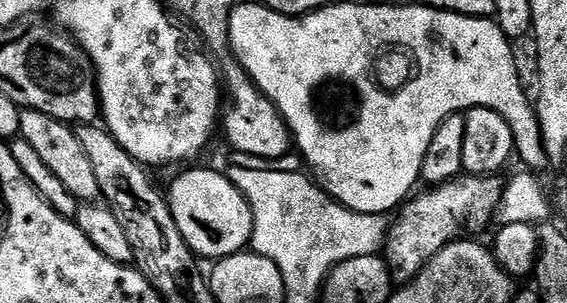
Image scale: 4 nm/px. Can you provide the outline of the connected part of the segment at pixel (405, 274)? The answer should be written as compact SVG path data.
M461 176L425 189L425 194L409 197L389 225L388 241L382 251L384 261L395 271L395 281L400 284L411 282L441 248L457 241L463 230L484 230L492 218L494 222L505 188L500 180L496 176Z

